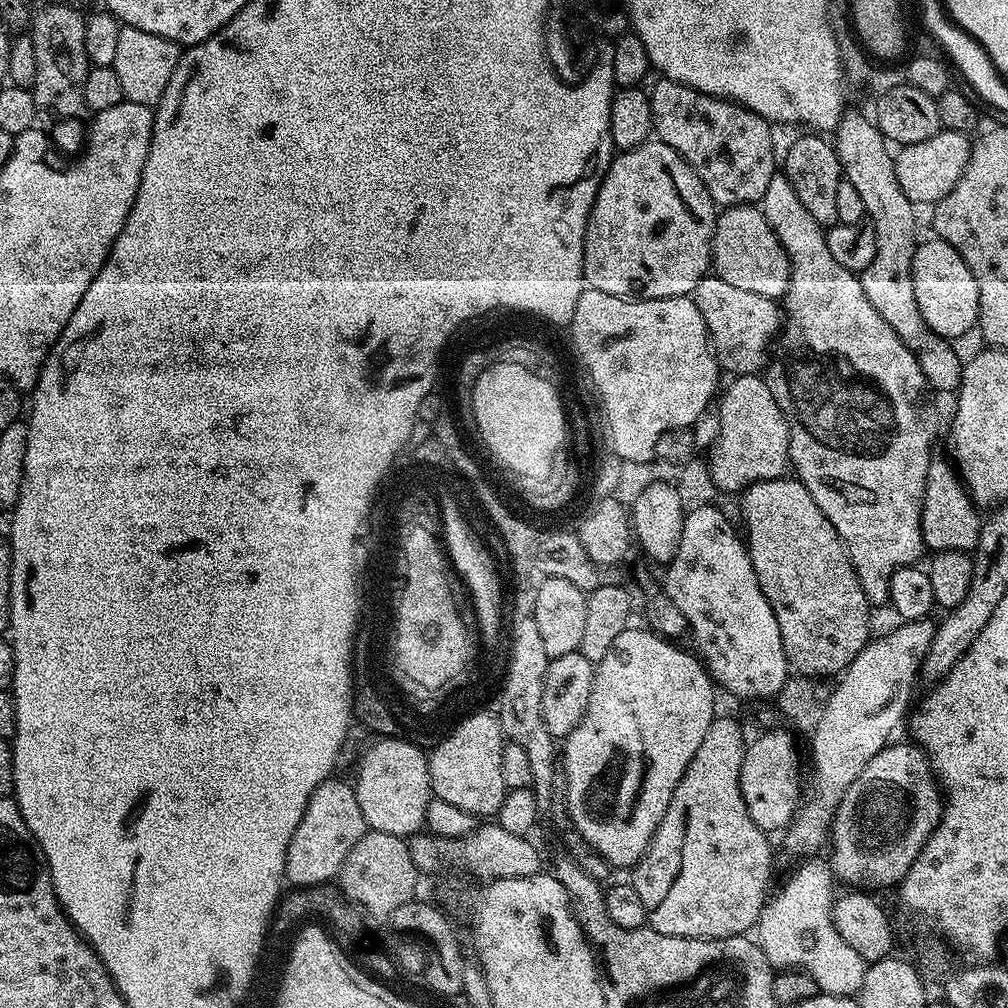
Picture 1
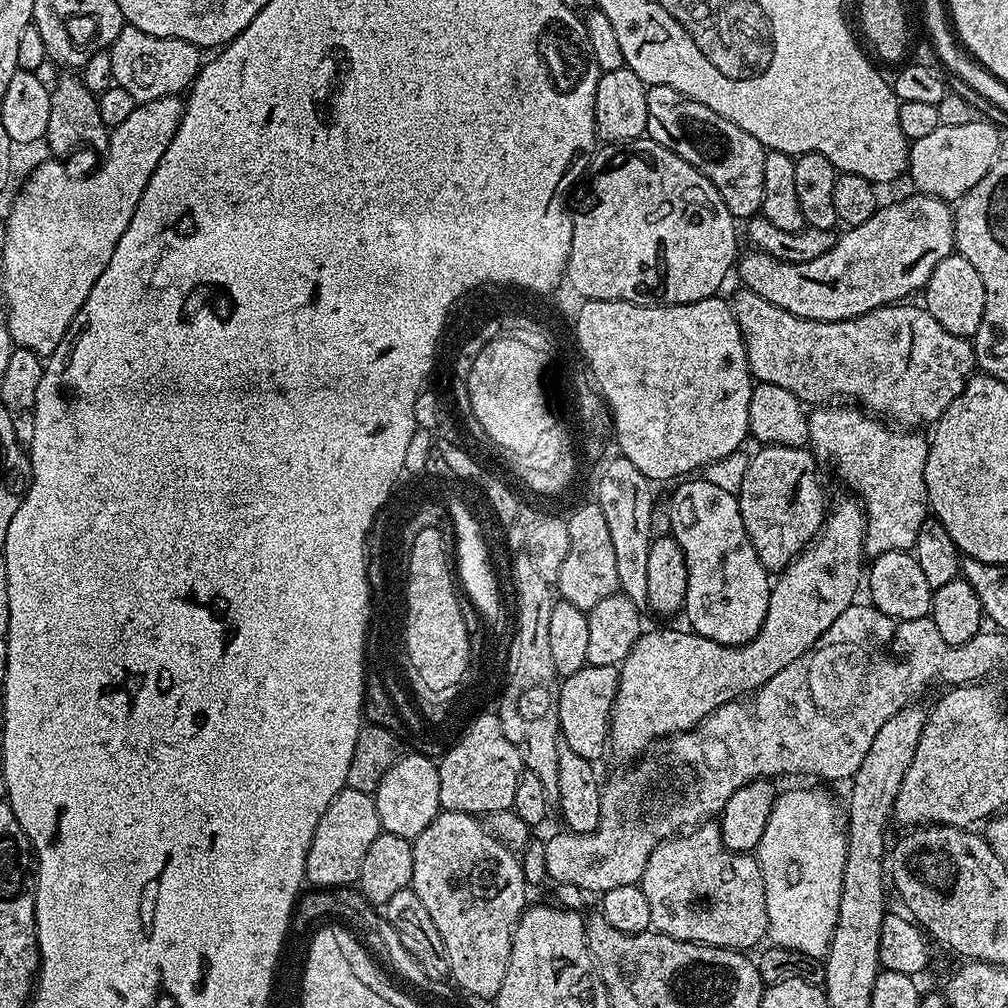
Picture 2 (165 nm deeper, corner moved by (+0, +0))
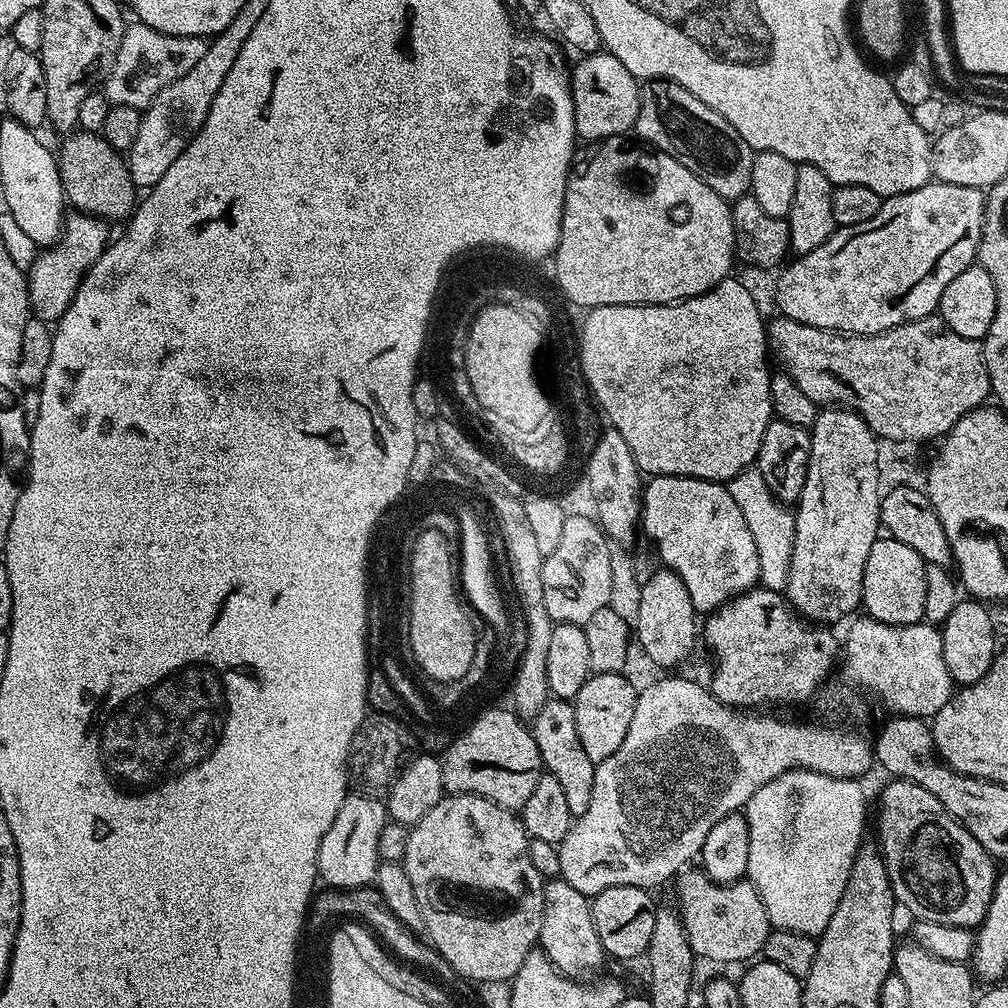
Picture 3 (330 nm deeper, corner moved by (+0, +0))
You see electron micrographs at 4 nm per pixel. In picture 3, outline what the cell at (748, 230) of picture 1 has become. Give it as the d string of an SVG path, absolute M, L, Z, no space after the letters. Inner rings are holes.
M929 182L918 190L910 190L897 196L887 197L881 203L878 214L874 214L874 218L870 218L870 222L862 222L858 226L849 228L837 227L832 237L826 242L822 242L822 246L797 255L796 261L792 265L789 263L783 269L785 272L781 274L780 281L776 284L776 304L780 307L779 311L794 322L802 322L806 326L815 328L829 328L832 332L842 332L854 336L876 336L879 332L888 332L899 324L908 324L912 320L925 320L927 316L933 315L939 309L942 290L946 290L946 286L950 286L950 282L954 282L954 278L958 278L958 274L962 274L962 270L973 267L980 251L985 203L985 193L979 188L939 182Z

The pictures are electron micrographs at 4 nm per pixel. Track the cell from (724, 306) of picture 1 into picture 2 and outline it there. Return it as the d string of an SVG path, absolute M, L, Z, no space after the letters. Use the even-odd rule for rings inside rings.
M740 286L737 289L737 292L730 296L730 303L732 313L738 324L738 330L744 339L749 372L761 384L773 384L774 386L782 386L782 390L790 390L790 394L794 394L808 406L827 406L833 402L855 402L869 413L875 414L901 429L916 430L921 427L919 424L935 425L936 421L940 419L940 415L950 406L950 402L954 402L954 398L958 398L958 394L962 394L962 390L968 385L968 379L974 375L974 369L977 367L973 341L950 334L950 330L943 328L928 313L927 308L923 306L915 308L912 302L901 302L889 304L886 308L875 308L853 320L807 320L806 318L798 318L794 314L766 302L766 298L754 294L748 288Z

